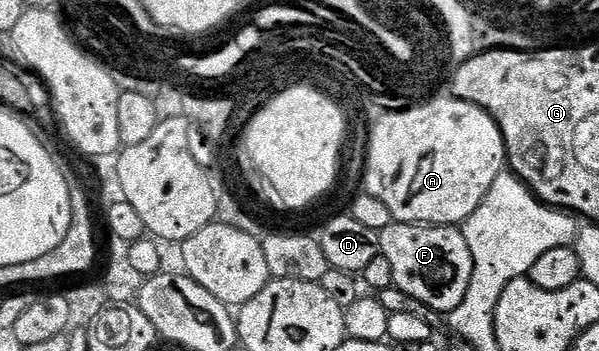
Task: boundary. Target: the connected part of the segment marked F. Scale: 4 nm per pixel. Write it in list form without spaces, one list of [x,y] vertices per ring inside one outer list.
[[[394,221],[378,234],[380,254],[390,261],[392,281],[398,290],[439,313],[462,305],[462,297],[466,297],[466,288],[474,273],[474,257],[470,257],[470,245],[466,245],[459,226],[433,227]]]

